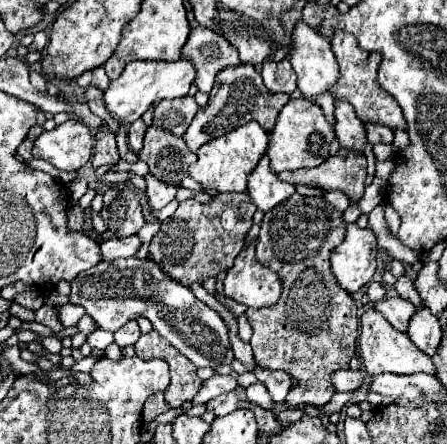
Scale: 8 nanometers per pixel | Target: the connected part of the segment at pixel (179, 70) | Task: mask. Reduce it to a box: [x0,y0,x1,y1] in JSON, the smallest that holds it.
[104,59,196,125]

